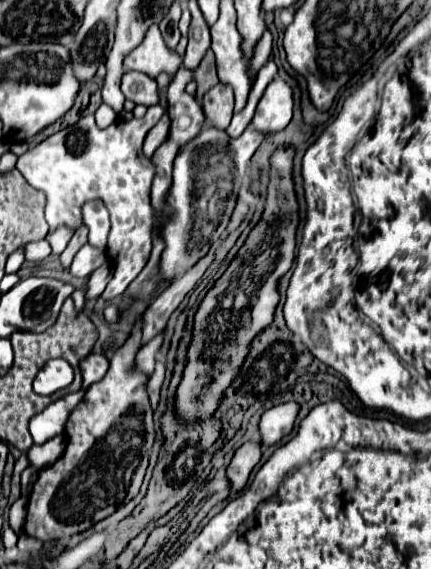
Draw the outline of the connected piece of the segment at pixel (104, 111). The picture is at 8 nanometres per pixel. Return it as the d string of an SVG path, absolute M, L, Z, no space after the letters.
M102 103L102 105L98 107L98 111L96 111L96 123L98 123L98 127L108 127L108 125L112 125L116 119L118 119L118 115L116 115L106 103Z

